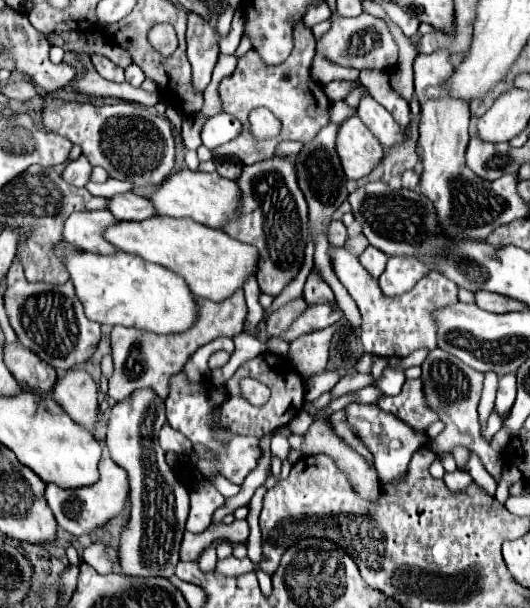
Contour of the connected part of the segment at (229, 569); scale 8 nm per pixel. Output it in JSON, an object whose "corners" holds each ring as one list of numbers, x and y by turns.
{"corners":[[228,557,228,559,218,561,218,565,216,565,216,573,222,573,226,577,238,577,238,575,248,573,248,571,256,571,256,565,252,565,250,559]]}

